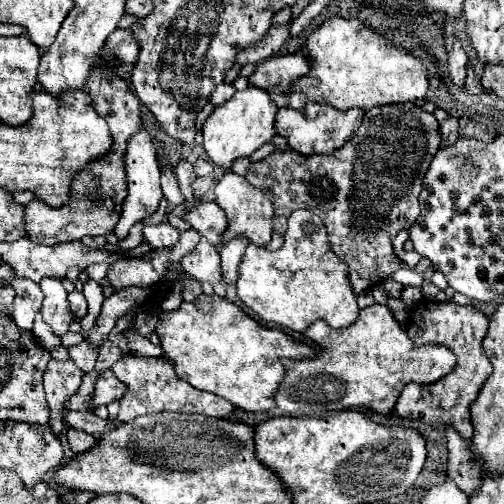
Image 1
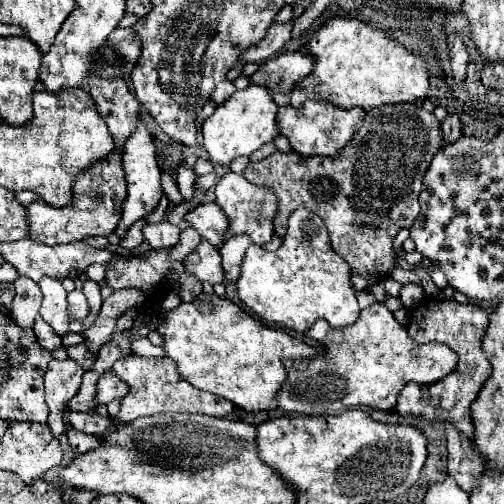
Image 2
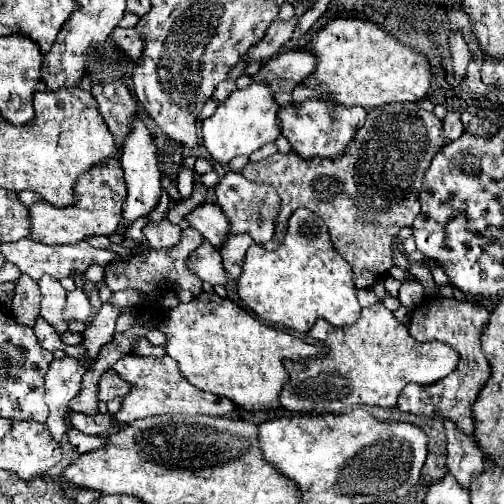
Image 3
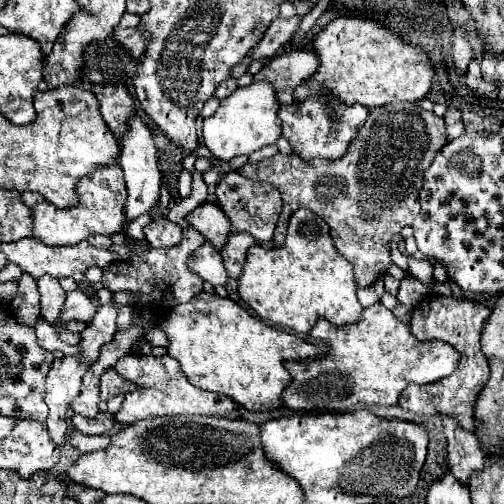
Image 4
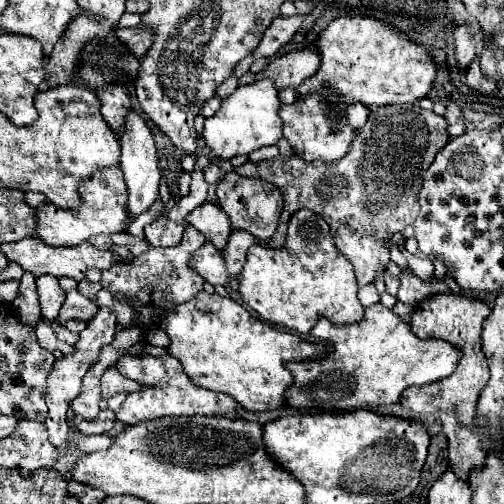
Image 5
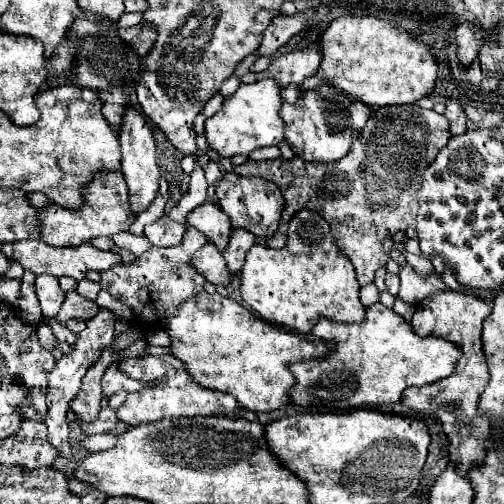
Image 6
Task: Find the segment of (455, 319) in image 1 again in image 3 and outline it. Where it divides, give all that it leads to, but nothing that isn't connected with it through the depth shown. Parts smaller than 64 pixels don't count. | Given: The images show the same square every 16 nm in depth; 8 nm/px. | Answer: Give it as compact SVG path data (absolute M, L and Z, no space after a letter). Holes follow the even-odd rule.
M428 296L412 310L410 320L410 332L420 342L440 340L456 348L460 354L458 368L446 376L444 380L438 380L432 386L408 386L400 394L400 398L406 398L406 410L412 412L424 412L424 410L436 410L438 416L450 416L458 428L464 432L474 432L474 416L472 416L472 404L476 402L480 390L490 378L490 364L480 348L480 336L484 330L484 324L488 322L490 312L478 304L478 302L460 302L456 298L444 298L444 296Z

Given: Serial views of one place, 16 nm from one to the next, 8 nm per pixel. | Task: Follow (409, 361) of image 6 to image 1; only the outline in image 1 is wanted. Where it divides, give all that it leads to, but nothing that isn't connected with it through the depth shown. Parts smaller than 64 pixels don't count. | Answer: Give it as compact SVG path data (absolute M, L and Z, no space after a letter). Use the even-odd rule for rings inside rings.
M382 304L364 308L358 322L348 328L332 328L324 320L316 320L304 336L314 340L320 352L308 360L284 360L286 378L276 392L276 404L290 416L320 418L340 412L342 406L366 406L378 412L392 412L408 382L434 384L456 366L456 356L446 346L416 346Z

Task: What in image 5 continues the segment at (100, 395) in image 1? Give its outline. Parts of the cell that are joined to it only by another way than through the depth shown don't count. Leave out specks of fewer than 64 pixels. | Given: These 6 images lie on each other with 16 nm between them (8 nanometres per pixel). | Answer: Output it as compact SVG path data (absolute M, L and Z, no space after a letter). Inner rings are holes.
M110 366L108 372L104 372L104 376L102 376L102 398L106 398L106 400L110 396L114 396L116 392L122 392L122 390L126 390L126 392L138 392L140 388L144 388L144 384L134 382L130 378L122 376L116 370L116 366Z

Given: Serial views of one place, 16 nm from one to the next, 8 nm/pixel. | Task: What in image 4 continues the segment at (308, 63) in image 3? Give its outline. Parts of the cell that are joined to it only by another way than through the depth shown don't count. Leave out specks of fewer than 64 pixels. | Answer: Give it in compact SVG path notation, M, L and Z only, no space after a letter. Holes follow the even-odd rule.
M292 50L274 56L266 64L266 68L254 76L254 80L266 78L280 92L302 84L306 78L310 78L316 72L318 64L320 60L314 50Z

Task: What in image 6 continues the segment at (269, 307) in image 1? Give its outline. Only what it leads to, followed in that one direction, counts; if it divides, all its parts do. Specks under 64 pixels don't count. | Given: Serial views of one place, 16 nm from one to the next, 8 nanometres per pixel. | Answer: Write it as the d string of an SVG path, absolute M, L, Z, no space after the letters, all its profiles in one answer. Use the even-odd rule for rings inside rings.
M300 210L292 218L284 248L274 250L264 244L254 244L248 250L240 272L240 294L266 322L300 334L308 334L320 318L350 324L366 316L352 262L336 248L328 222L312 210Z

